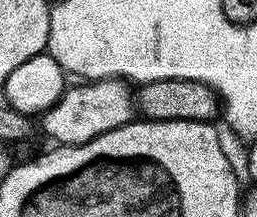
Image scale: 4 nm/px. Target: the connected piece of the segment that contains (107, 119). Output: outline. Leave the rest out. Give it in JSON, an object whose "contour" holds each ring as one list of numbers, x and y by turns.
{"contour":[[125,80,91,81,67,88,58,103,44,114,46,133,62,147,87,145,135,120,134,93]]}

